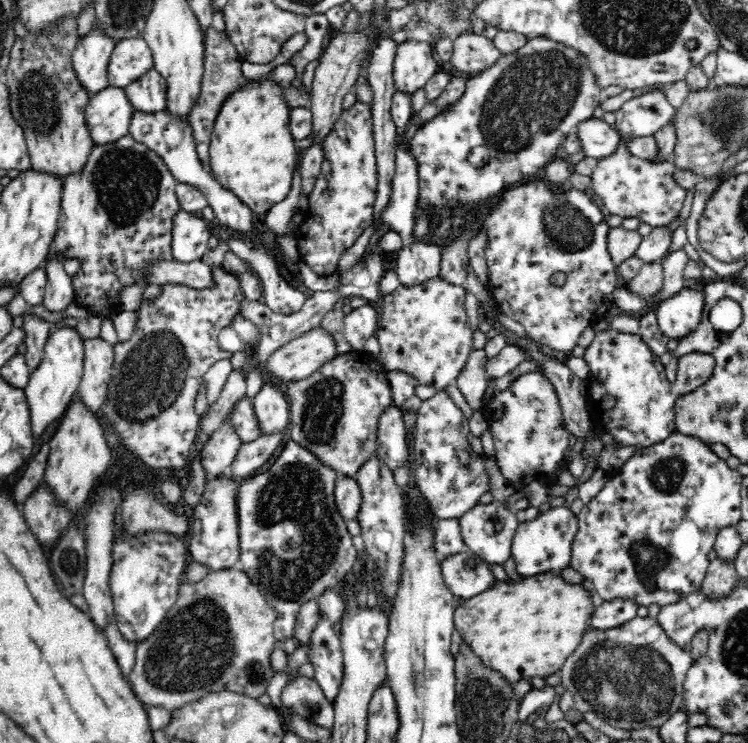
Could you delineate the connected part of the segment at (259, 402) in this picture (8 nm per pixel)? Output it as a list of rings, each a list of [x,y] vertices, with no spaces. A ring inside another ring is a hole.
[[[264,382],[252,404],[259,423],[260,436],[280,434],[287,428],[290,410],[282,385]]]

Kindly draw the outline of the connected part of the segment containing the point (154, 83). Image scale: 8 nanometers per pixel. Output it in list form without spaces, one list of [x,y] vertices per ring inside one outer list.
[[[150,69],[142,78],[129,84],[125,89],[126,97],[137,113],[154,114],[164,111],[166,106],[166,81]]]

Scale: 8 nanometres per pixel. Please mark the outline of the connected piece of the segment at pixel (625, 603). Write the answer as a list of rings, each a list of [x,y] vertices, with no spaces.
[[[612,598],[612,600],[601,600],[592,615],[592,626],[598,630],[608,630],[614,626],[620,626],[624,622],[637,617],[640,604],[631,598]]]

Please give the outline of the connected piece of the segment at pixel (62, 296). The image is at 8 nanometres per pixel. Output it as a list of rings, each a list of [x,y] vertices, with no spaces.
[[[54,257],[44,262],[47,272],[47,283],[44,298],[41,302],[50,312],[62,312],[74,302],[74,289],[70,275],[64,269],[64,261]]]

